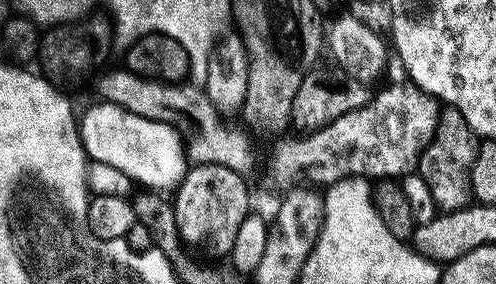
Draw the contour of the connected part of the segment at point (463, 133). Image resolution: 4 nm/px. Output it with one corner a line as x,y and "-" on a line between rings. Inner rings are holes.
445,107
440,116
440,125
436,128
436,136
428,144
428,149
420,155
418,169
418,175
426,182
426,186
430,186
430,194
440,212
457,212
459,208
467,208
469,204
473,203
472,167
476,161
477,149
478,137
466,122
466,118
462,118
462,114
457,108

